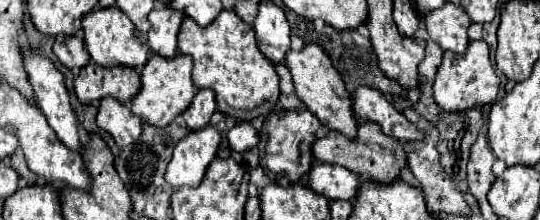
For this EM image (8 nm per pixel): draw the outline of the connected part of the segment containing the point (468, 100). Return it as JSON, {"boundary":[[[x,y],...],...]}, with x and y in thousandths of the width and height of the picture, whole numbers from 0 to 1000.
{"boundary":[[[870,186],[859,250],[848,259],[848,241],[822,232],[819,286],[811,305],[811,332],[804,350],[804,459],[826,495],[826,505],[859,505],[870,486],[881,486],[885,468],[915,468],[922,441],[926,359],[915,332],[915,305],[907,286],[907,214],[900,186]]]}

